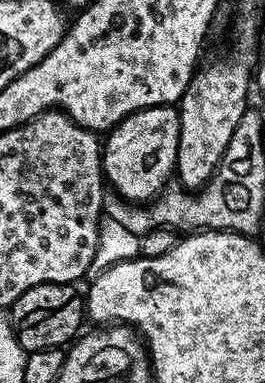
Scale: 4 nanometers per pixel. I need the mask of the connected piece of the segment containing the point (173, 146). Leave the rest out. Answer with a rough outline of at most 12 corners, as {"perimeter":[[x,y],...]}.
{"perimeter":[[140,109],[102,145],[109,186],[148,203],[173,176],[180,110]]}

